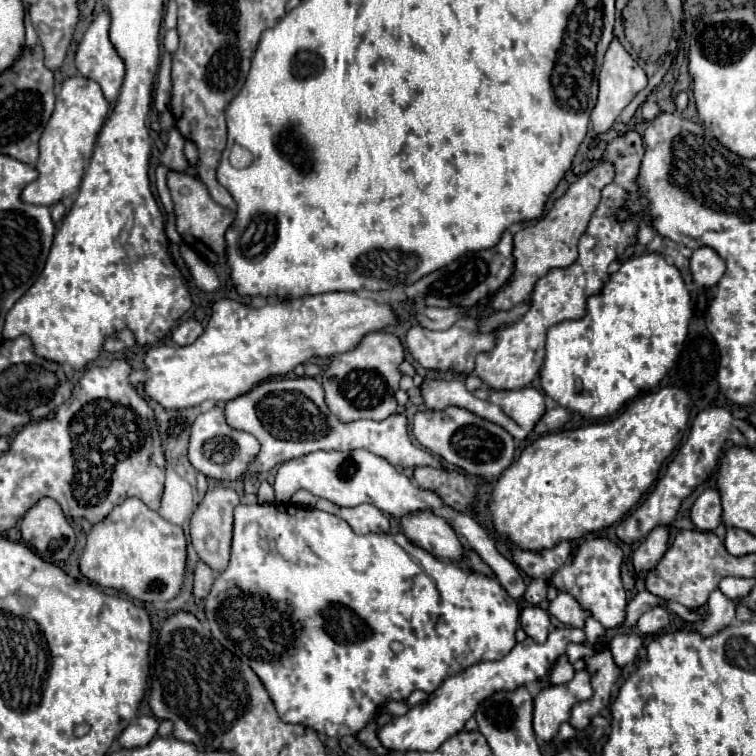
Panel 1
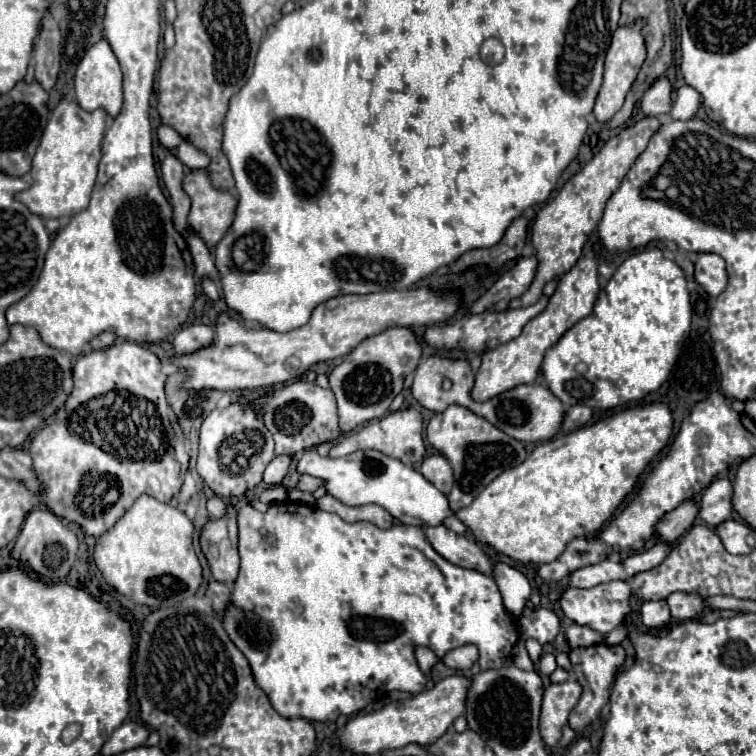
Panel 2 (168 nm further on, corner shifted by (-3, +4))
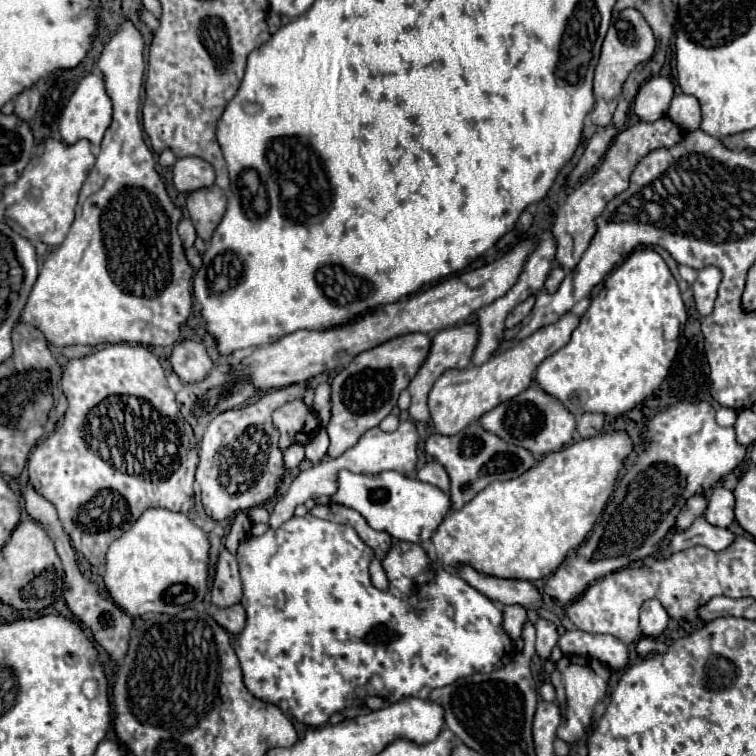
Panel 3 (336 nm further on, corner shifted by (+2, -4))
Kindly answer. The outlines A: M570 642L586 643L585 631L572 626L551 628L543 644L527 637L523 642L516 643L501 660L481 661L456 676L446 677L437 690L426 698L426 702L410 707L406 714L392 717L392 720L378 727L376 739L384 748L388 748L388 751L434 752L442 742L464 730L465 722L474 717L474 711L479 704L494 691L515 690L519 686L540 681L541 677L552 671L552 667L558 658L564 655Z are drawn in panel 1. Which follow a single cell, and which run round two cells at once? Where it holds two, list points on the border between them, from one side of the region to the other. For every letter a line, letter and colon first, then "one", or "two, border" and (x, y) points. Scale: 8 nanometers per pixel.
A: one

